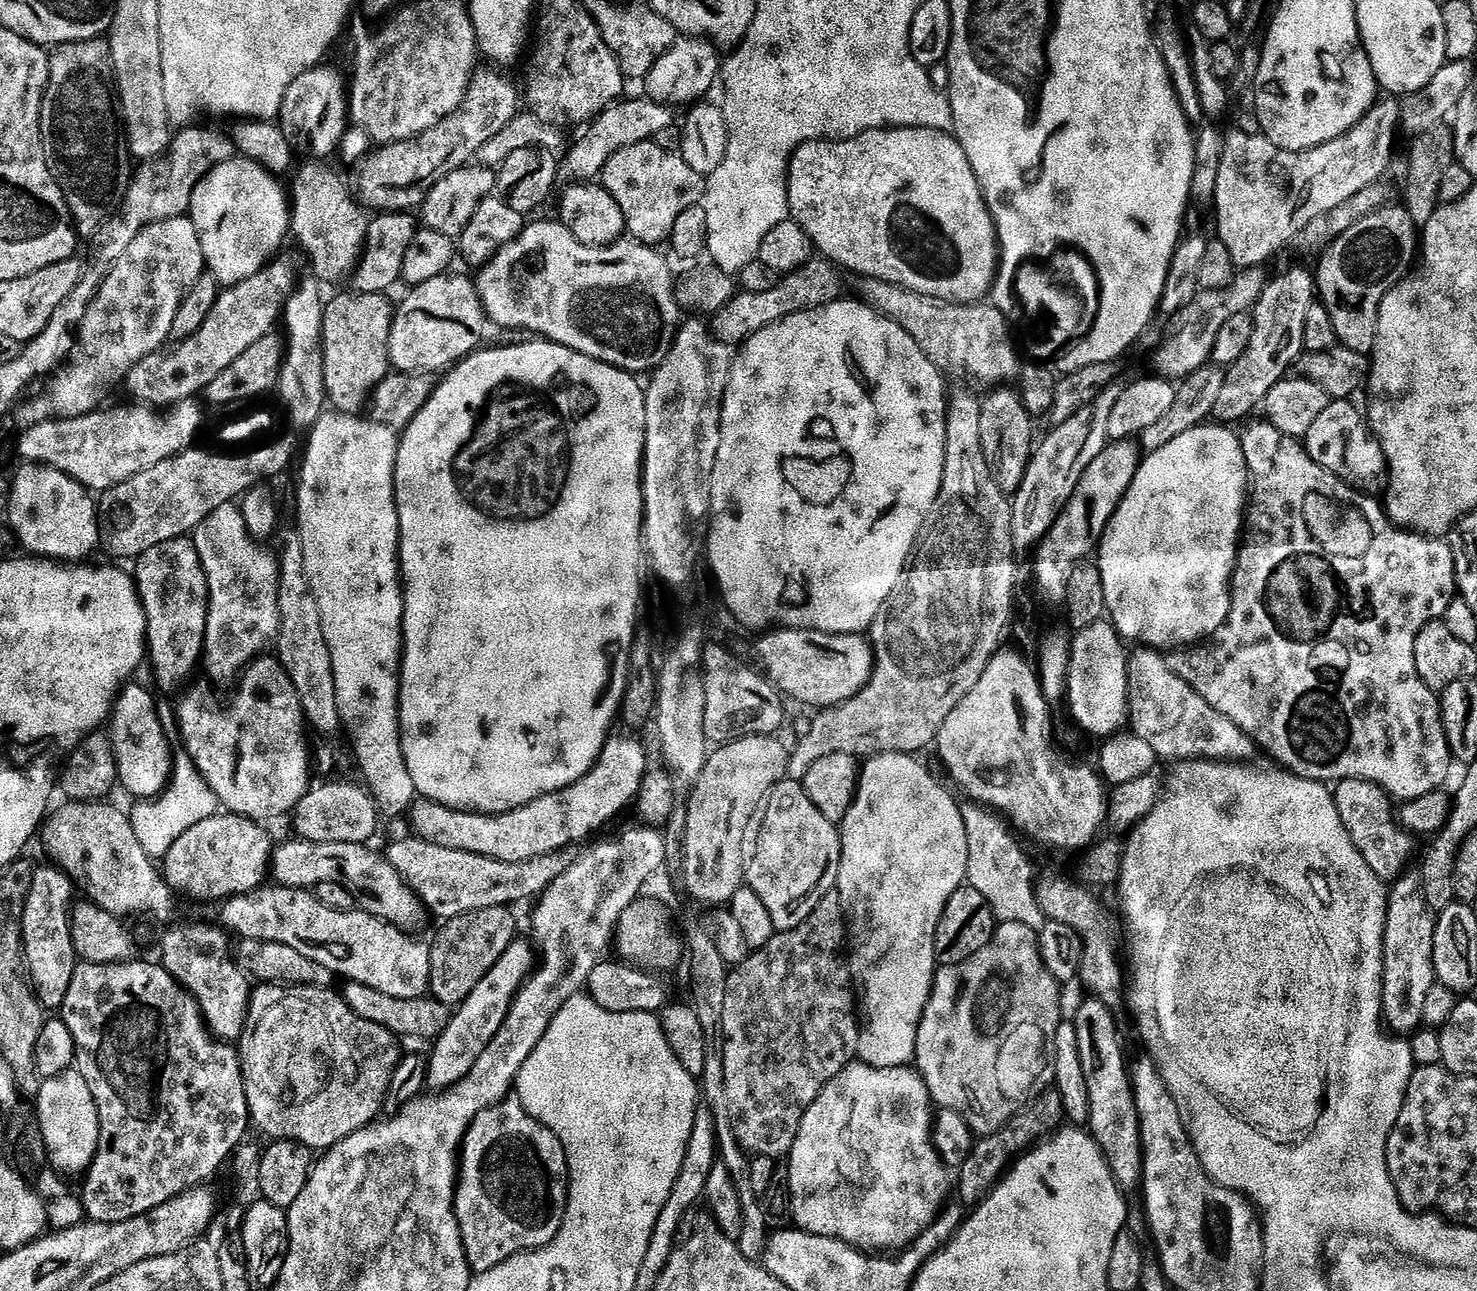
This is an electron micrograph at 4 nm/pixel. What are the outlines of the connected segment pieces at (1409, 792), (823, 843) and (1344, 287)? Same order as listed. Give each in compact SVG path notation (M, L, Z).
M1251 503L1247 505L1242 539L1236 553L1236 569L1232 571L1230 585L1232 605L1228 611L1228 621L1207 640L1187 650L1173 651L1170 656L1172 668L1198 695L1206 698L1206 702L1212 709L1226 717L1229 725L1236 727L1237 724L1246 735L1253 736L1280 763L1277 765L1283 766L1293 776L1321 782L1371 780L1379 788L1384 788L1389 796L1400 802L1422 798L1422 794L1430 794L1443 789L1444 783L1448 780L1448 771L1451 770L1452 764L1454 765L1454 757L1446 742L1444 723L1440 717L1439 695L1433 689L1428 688L1426 682L1422 682L1422 678L1416 673L1414 642L1426 625L1447 617L1452 599L1457 599L1455 558L1452 557L1451 547L1440 538L1422 536L1418 540L1408 540L1404 548L1412 552L1408 560L1412 560L1416 568L1420 568L1420 560L1428 560L1428 568L1420 568L1420 572L1424 572L1424 576L1428 576L1432 584L1424 584L1424 576L1420 576L1420 592L1424 592L1424 600L1400 600L1400 604L1396 604L1396 596L1388 596L1388 604L1376 604L1376 612L1372 612L1376 620L1372 620L1372 624L1360 624L1360 640L1352 640L1352 672L1356 672L1356 676L1352 676L1352 704L1344 704L1344 712L1336 712L1336 708L1340 708L1340 696L1348 692L1348 640L1320 640L1320 636L1312 636L1312 628L1316 628L1316 620L1308 620L1308 592L1312 592L1312 584L1320 584L1320 588L1332 588L1332 596L1336 596L1336 592L1340 592L1340 576L1332 572L1332 560L1328 560L1328 553L1314 539L1307 524L1300 524L1300 520L1292 516L1292 508L1258 508Z
M785 778L774 786L764 805L762 830L754 858L748 863L747 887L758 894L777 932L802 926L822 898L833 895L840 865L840 829L810 802L799 779Z
M1403 206L1383 208L1350 226L1346 234L1328 245L1319 260L1320 265L1314 268L1314 284L1330 314L1337 341L1351 352L1371 353L1382 298L1417 263L1417 224Z

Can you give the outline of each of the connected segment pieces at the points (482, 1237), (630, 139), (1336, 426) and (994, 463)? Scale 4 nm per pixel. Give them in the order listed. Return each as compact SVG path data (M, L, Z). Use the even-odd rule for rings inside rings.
M515 1098L482 1110L468 1127L458 1161L456 1181L456 1217L473 1273L494 1270L519 1252L544 1248L558 1234L568 1205L568 1159L562 1142L549 1128L542 1126Z
M651 98L644 100L621 99L619 102L600 113L591 124L583 129L584 137L573 146L568 152L568 157L563 157L562 168L568 171L569 181L572 182L592 182L603 173L606 162L614 154L628 146L634 146L643 140L652 140L663 128L668 128L672 124L673 112L669 107L657 104Z
M1351 399L1332 401L1336 408L1326 406L1326 410L1318 415L1317 421L1310 426L1309 432L1303 437L1303 443L1312 440L1312 452L1316 452L1314 462L1318 463L1320 456L1324 456L1324 460L1328 460L1328 467L1325 469L1336 475L1338 479L1352 486L1361 484L1364 488L1376 488L1380 484L1381 487L1382 473L1386 465L1379 440L1375 435L1370 434L1369 425L1363 415L1340 416L1340 412L1352 412L1356 407ZM1348 420L1352 420L1352 428L1348 428ZM1320 424L1324 424L1324 428L1320 428Z
M1000 388L989 393L981 410L979 409L976 414L979 418L981 447L984 449L985 456L989 457L995 481L1006 496L1015 495L1020 488L1036 440L1031 416L1019 396L1010 390L1012 389Z

